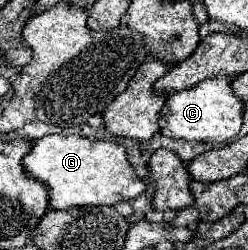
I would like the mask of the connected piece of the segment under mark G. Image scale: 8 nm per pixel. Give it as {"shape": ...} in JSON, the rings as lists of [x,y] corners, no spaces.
{"shape":[[[47,135],[37,139],[23,157],[25,171],[49,187],[51,209],[77,205],[115,205],[129,201],[147,189],[127,159],[127,149],[115,141],[93,139],[83,135]]]}

